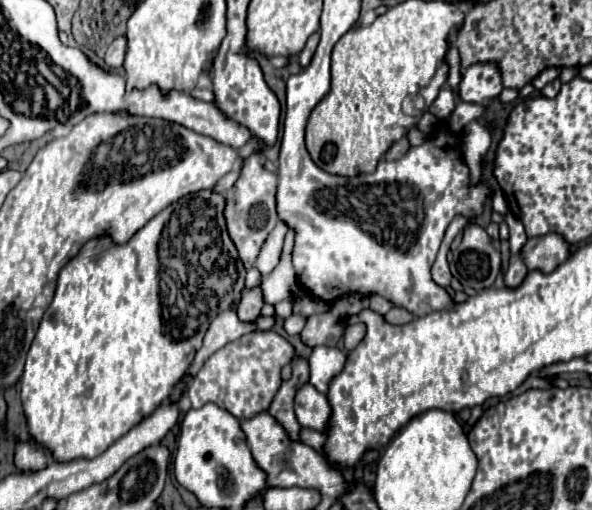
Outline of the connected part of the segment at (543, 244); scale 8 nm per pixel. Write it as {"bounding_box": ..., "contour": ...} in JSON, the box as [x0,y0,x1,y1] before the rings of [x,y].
{"bounding_box":[522,234,570,272],"contour":[[[546,234],[542,238],[528,238],[522,249],[522,259],[528,270],[554,272],[570,256],[570,244],[560,234]]]}

